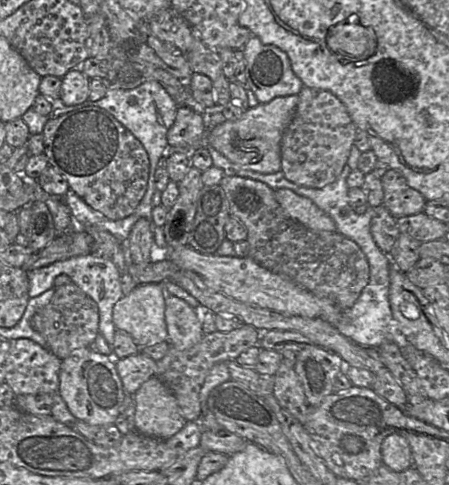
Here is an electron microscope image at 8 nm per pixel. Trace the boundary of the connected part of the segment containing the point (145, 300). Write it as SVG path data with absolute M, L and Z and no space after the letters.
M162 283L142 284L135 287L128 295L123 296L113 308L112 318L116 329L129 334L140 348L168 342L165 320L166 293Z

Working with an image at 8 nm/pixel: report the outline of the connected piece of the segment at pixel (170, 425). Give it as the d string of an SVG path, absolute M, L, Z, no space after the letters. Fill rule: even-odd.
M156 376L143 383L133 399L134 430L143 435L166 441L187 422L173 393Z

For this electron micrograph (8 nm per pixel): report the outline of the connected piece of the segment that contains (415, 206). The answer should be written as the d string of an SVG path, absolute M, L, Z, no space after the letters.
M389 168L380 179L384 192L383 206L395 219L424 212L426 199L408 184L400 171Z

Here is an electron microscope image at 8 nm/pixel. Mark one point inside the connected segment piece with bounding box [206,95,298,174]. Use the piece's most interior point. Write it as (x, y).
(253, 141)

